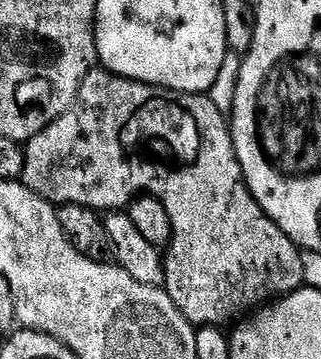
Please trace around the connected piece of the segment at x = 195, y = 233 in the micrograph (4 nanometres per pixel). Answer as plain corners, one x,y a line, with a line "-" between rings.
94,69
88,74
86,81
82,81
80,92
72,108
66,113
62,113
62,117
55,119
49,127
42,129
42,133
27,140
24,147
22,182
35,195
41,195
43,199
53,205
73,203
101,213
123,212
131,207
132,202
139,199
141,195
152,195
158,201
162,201
162,205
166,205
166,213
170,213
170,225
172,226
172,241
168,244
166,254
163,256
164,282
162,286
174,301
174,305
178,305
180,312
197,329
201,327
223,328
224,323
231,324
233,321
247,316
253,309
277,299
283,299
286,295
293,295
295,291
305,286
302,257
300,256
301,248
297,247
294,241
290,241
290,237
286,237
286,233
282,233
282,229
278,229
278,225
274,221
270,221
270,217
262,209
262,205
258,205
258,201
254,201
244,180
238,153
234,149
229,120
226,118
225,112
220,111
218,105
214,105
214,101
208,98
207,94
191,95
185,91
171,91
165,87
155,87
149,83
139,83
133,79
115,75
113,71

